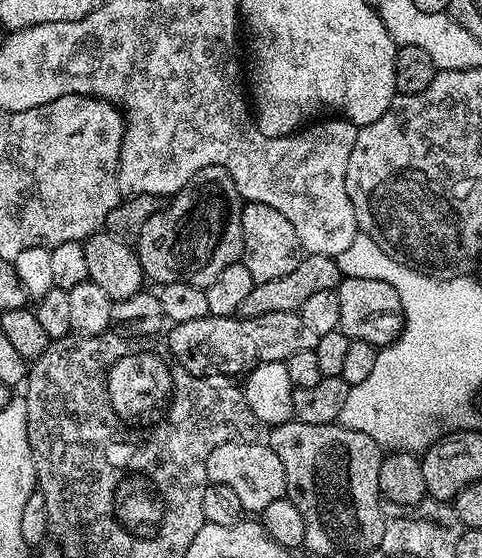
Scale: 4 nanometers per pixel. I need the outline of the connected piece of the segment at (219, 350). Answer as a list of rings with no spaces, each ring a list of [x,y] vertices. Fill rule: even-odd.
[[[294,310],[266,312],[264,316],[253,318],[209,316],[177,322],[171,329],[168,334],[167,353],[174,359],[175,365],[194,376],[209,380],[219,379],[219,374],[244,376],[258,364],[285,362],[290,356],[294,356],[294,352],[315,350],[318,337]]]

